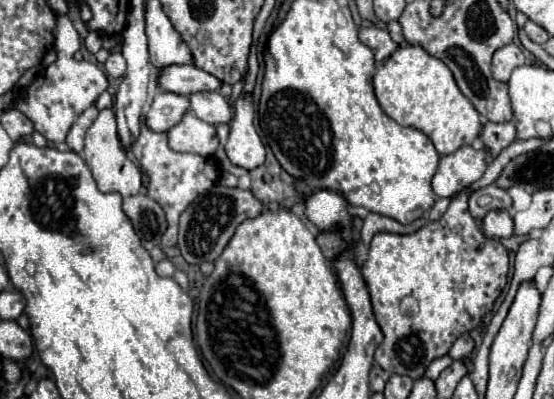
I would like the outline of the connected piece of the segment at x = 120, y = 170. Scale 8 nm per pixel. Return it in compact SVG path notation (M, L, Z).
M103 109L99 113L99 117L93 121L93 125L87 129L87 135L85 135L85 163L91 169L99 191L103 191L103 193L117 191L123 197L137 195L141 191L141 173L119 145L113 109Z

